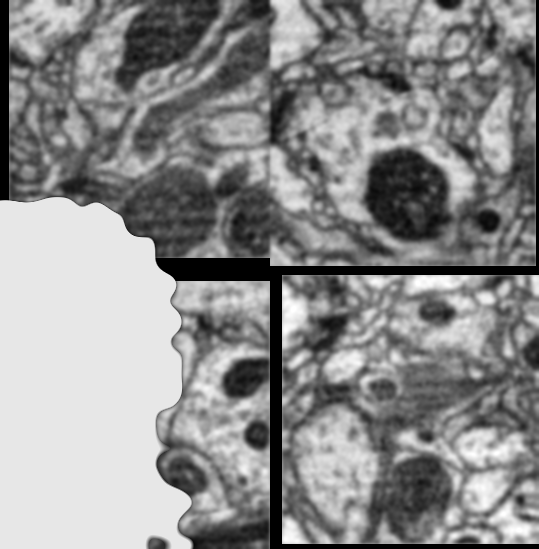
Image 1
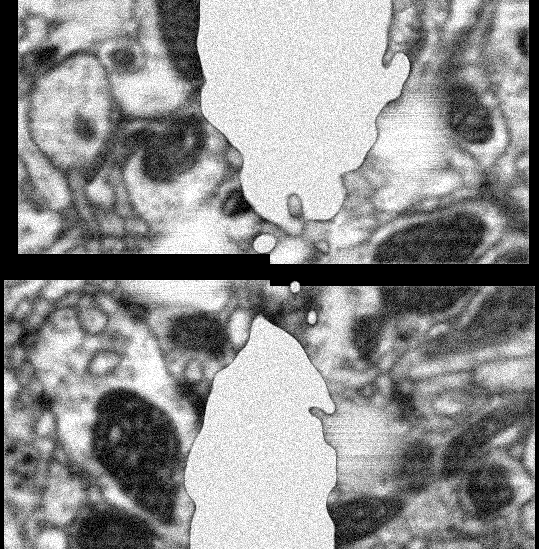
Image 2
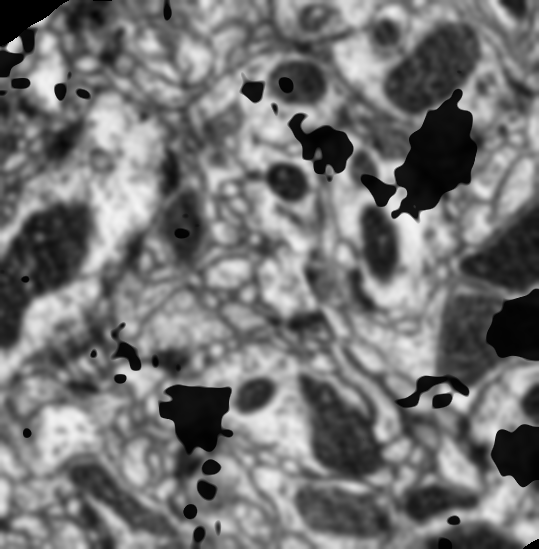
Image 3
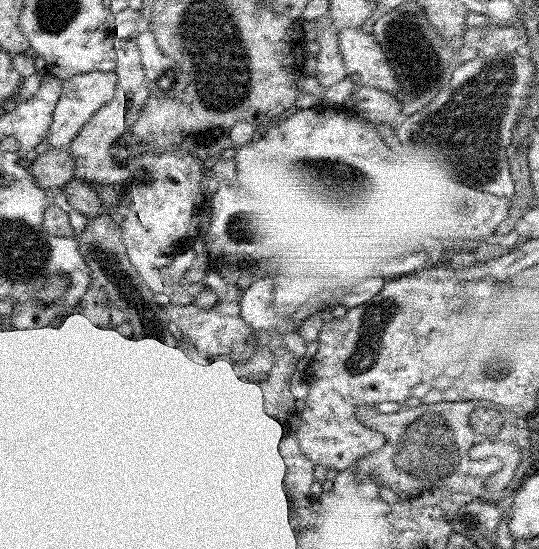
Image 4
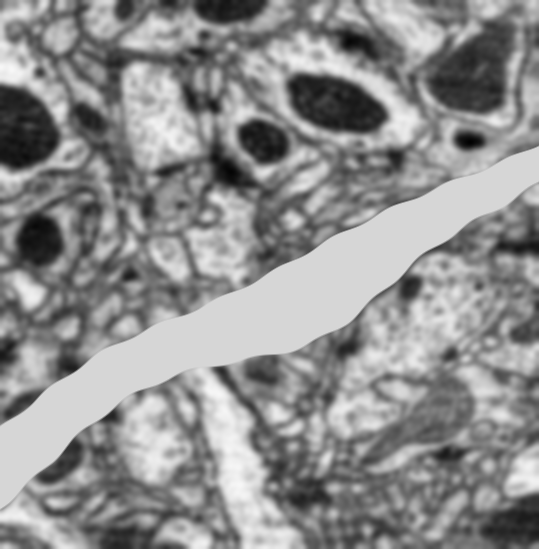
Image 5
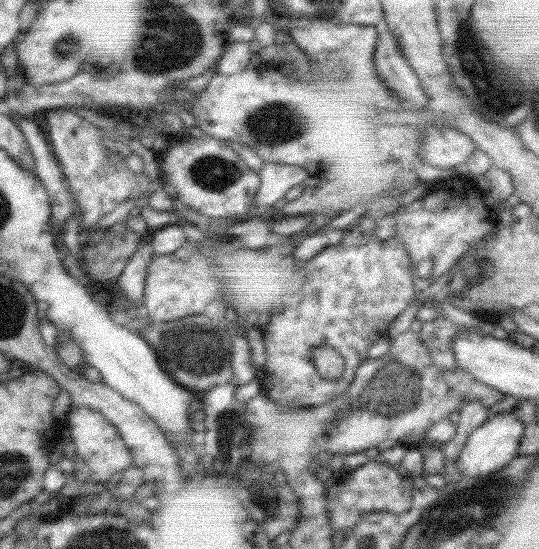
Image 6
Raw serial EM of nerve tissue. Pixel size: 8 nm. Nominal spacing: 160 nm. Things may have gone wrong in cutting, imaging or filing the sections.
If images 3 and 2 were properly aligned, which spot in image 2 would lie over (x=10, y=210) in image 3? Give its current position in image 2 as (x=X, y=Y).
(x=88, y=476)

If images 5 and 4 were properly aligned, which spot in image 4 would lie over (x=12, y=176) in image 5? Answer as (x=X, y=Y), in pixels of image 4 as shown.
(x=22, y=308)

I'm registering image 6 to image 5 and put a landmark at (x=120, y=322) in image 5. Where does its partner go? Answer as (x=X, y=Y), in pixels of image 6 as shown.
(x=87, y=370)

